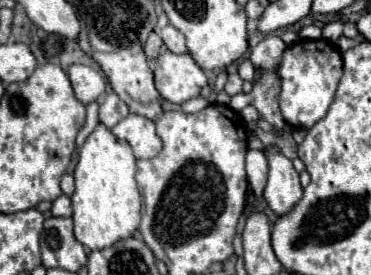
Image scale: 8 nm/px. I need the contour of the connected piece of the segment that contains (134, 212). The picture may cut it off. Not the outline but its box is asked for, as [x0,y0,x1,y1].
[70,122,142,250]

